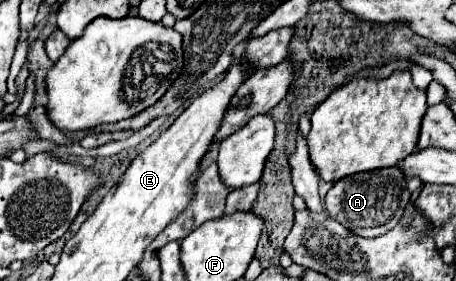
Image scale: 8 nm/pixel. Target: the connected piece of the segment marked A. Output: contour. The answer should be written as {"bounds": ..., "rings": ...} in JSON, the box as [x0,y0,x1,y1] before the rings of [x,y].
{"bounds":[325,167,411,237],"rings":[[[387,167],[369,173],[359,173],[355,175],[355,179],[345,177],[343,181],[333,183],[333,187],[325,197],[325,209],[343,227],[347,227],[349,231],[355,229],[355,235],[379,237],[391,231],[401,221],[409,201],[411,201],[411,193],[407,189],[405,175],[401,173],[399,167]]]}

